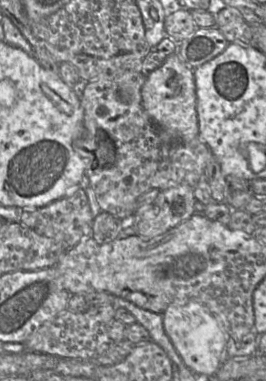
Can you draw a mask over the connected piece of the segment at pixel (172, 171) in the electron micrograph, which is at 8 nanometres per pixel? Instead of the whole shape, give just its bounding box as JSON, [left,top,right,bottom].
[73,70,214,220]

